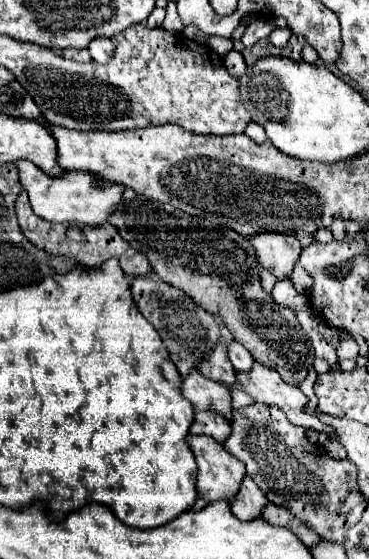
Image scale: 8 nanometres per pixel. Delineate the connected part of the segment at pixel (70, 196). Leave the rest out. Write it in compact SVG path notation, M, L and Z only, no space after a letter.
M18 161L16 165L20 169L20 183L30 197L32 211L50 223L80 223L90 227L104 225L108 217L118 209L122 201L122 193L126 189L120 183L102 185L100 183L102 179L90 171L66 169L60 175L50 177L44 171L40 171L36 165L32 165L30 161Z

